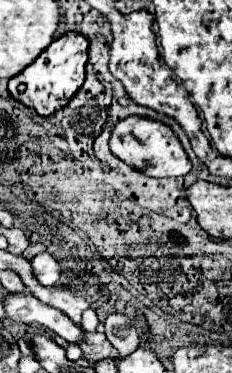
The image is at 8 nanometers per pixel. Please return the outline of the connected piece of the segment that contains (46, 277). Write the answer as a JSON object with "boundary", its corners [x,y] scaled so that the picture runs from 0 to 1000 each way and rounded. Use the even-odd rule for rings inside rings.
{"boundary":[[[168,678],[134,694],[134,716],[142,716],[142,737],[151,748],[185,764],[185,769],[228,769],[254,759],[263,743],[263,721],[246,710],[246,700],[211,684],[211,678]]]}

